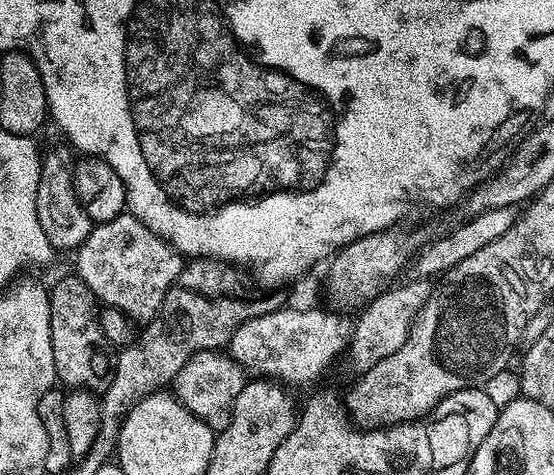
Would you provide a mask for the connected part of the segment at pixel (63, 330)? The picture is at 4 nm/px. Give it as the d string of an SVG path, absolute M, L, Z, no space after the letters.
M76 274L55 281L53 288L48 289L48 294L51 310L51 350L55 354L58 381L69 390L98 394L104 392L113 377L115 356L101 329L97 297Z

